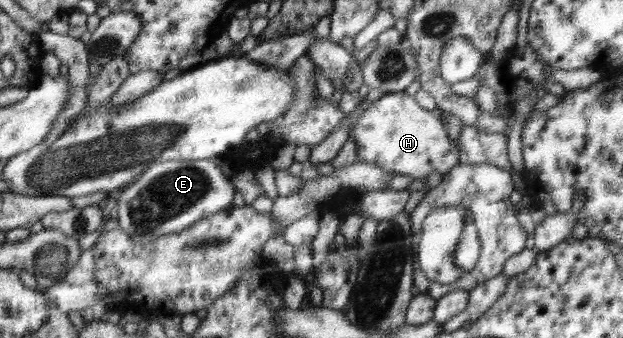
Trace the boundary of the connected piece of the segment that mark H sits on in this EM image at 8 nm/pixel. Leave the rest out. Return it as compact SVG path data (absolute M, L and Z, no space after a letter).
M404 91L387 93L374 101L374 106L366 108L349 128L349 137L357 144L357 160L379 164L386 172L405 174L413 180L424 181L432 172L447 173L460 160L457 141L447 135L441 120L432 111L420 107L414 96L409 96Z

